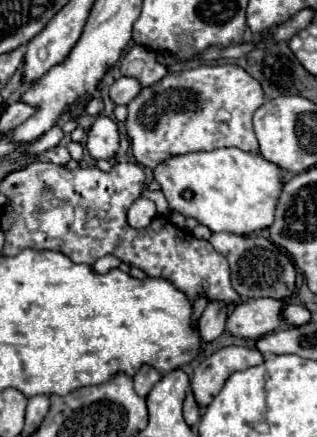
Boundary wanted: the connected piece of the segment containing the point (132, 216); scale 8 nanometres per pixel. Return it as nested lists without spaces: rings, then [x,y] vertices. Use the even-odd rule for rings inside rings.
[[[139,198],[127,212],[127,222],[133,228],[146,228],[157,216],[154,202],[148,198]],[[147,200],[147,202],[145,202]]]

